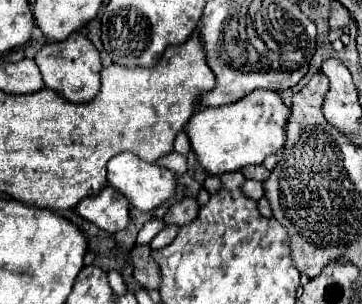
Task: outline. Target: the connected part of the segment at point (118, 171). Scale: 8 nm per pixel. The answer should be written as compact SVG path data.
M122 152L116 154L108 160L108 184L118 190L134 208L138 210L154 210L160 204L164 204L166 200L170 200L170 196L176 192L176 180L174 180L174 172L168 168L162 168L158 164L150 164L146 160L140 160L136 154L132 152Z

